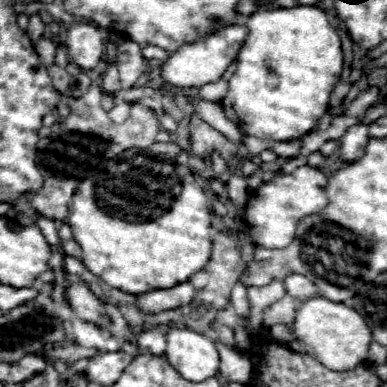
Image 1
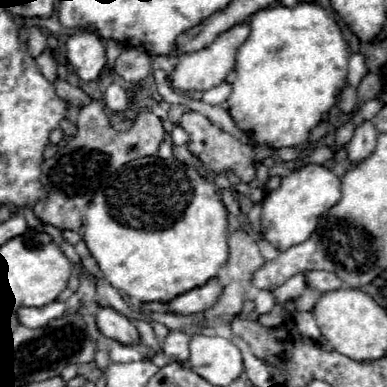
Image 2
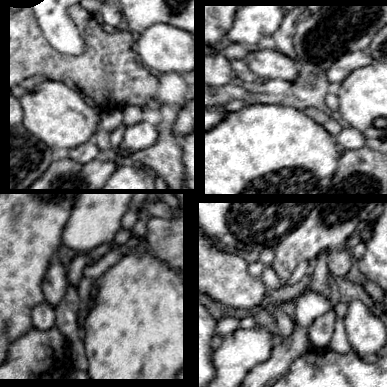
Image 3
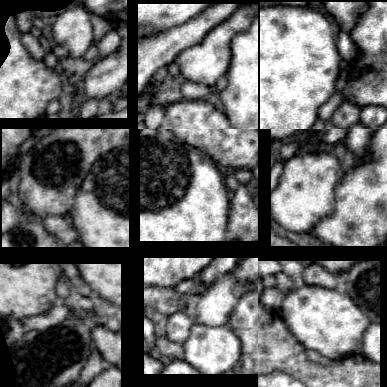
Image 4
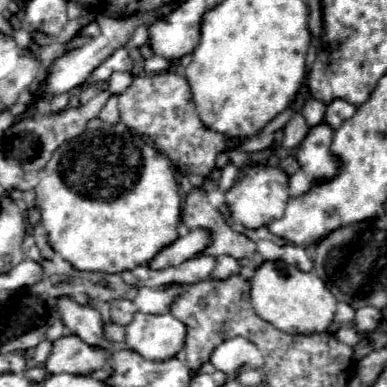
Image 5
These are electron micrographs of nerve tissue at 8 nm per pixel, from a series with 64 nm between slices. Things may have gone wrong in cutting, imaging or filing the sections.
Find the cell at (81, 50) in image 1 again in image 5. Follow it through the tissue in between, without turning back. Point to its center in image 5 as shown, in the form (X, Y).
(47, 12)

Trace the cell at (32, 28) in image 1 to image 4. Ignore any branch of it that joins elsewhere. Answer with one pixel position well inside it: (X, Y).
(24, 20)

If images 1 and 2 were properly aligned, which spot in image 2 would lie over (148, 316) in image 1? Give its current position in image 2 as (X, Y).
(171, 324)

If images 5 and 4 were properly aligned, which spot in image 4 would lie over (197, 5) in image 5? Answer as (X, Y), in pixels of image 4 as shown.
(227, 25)

